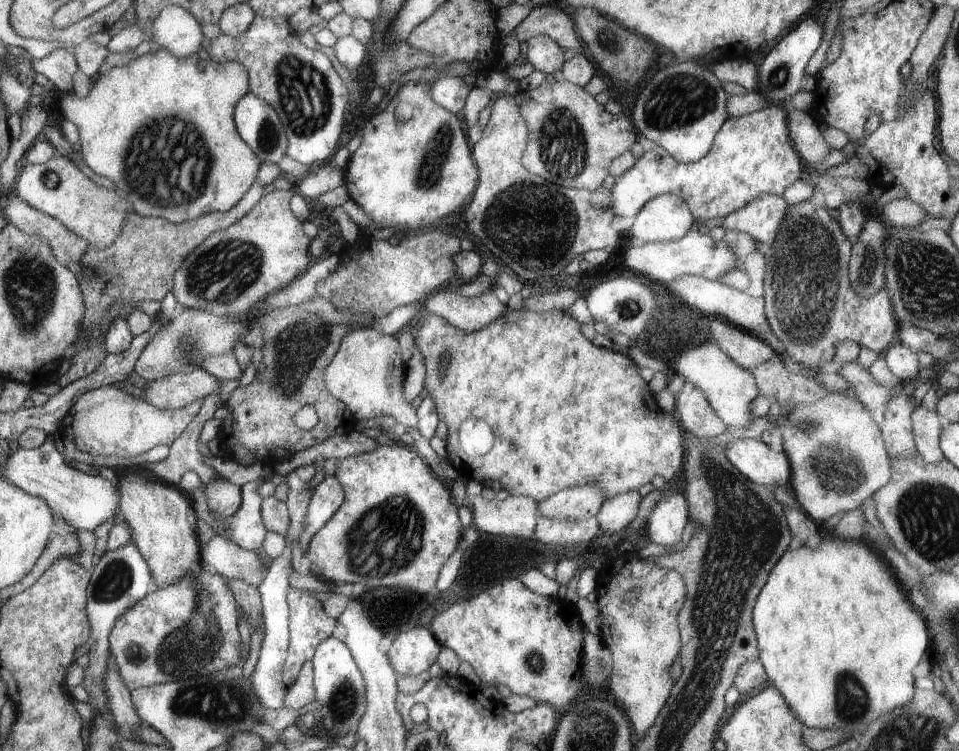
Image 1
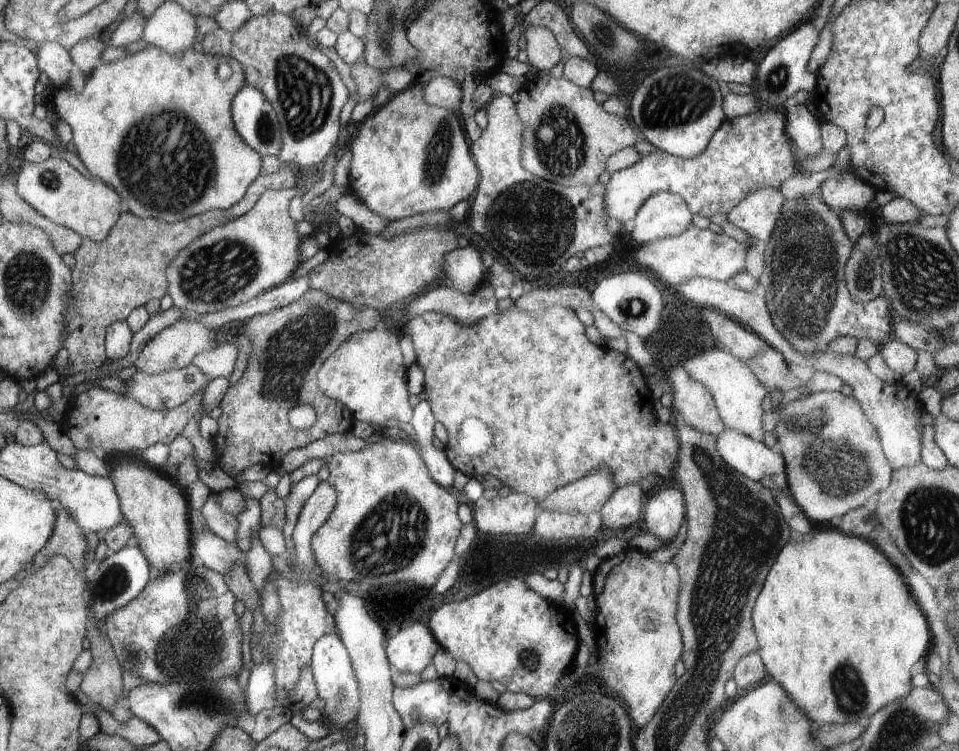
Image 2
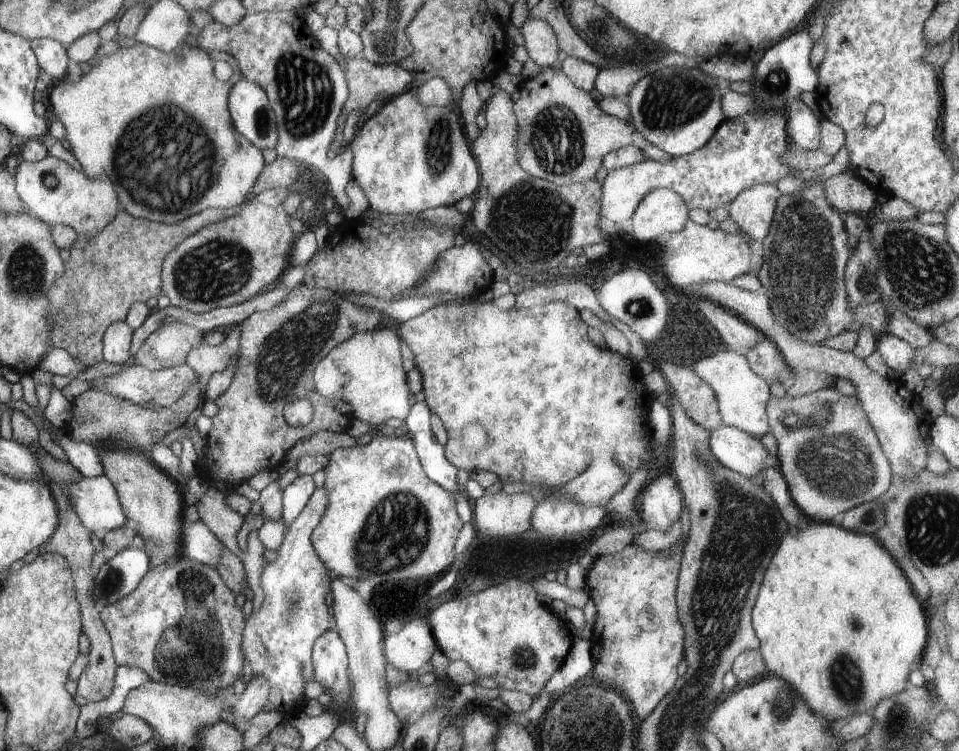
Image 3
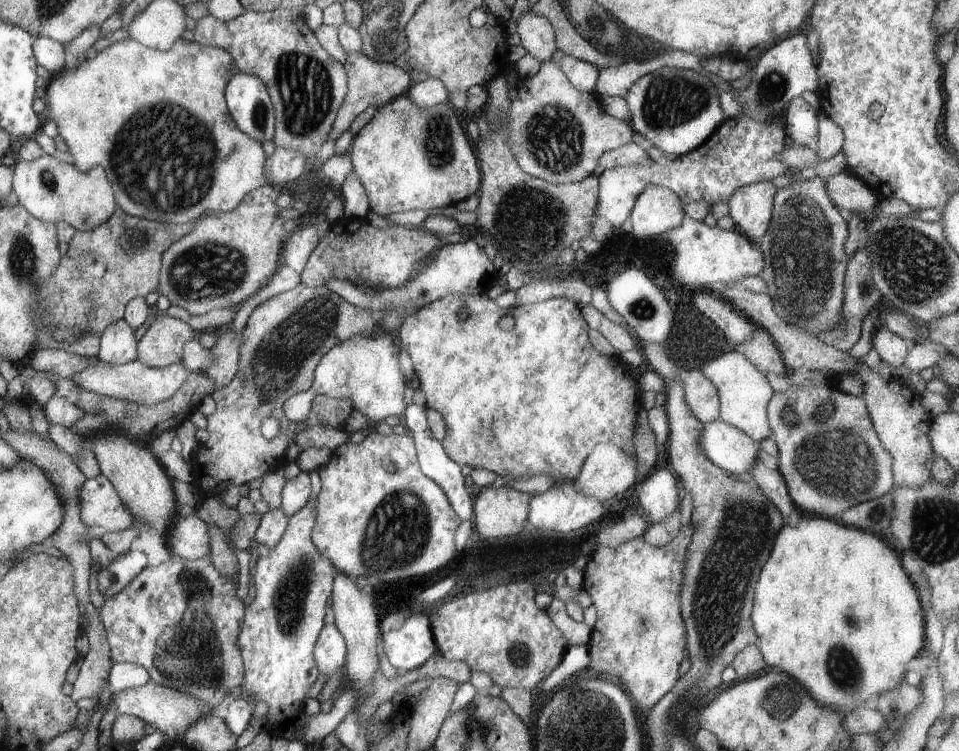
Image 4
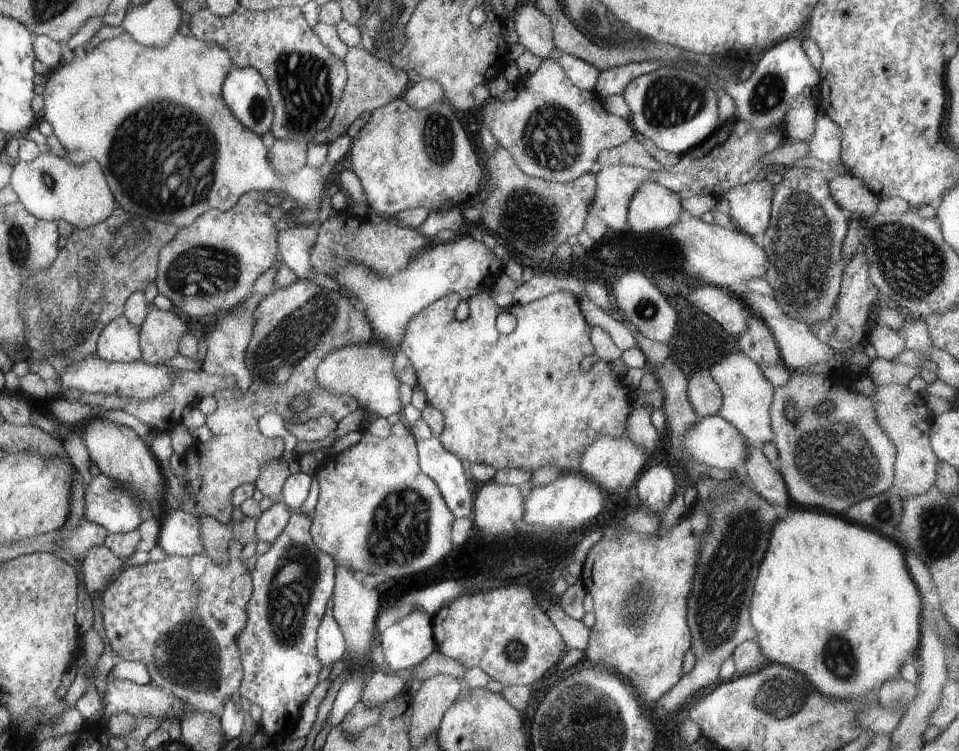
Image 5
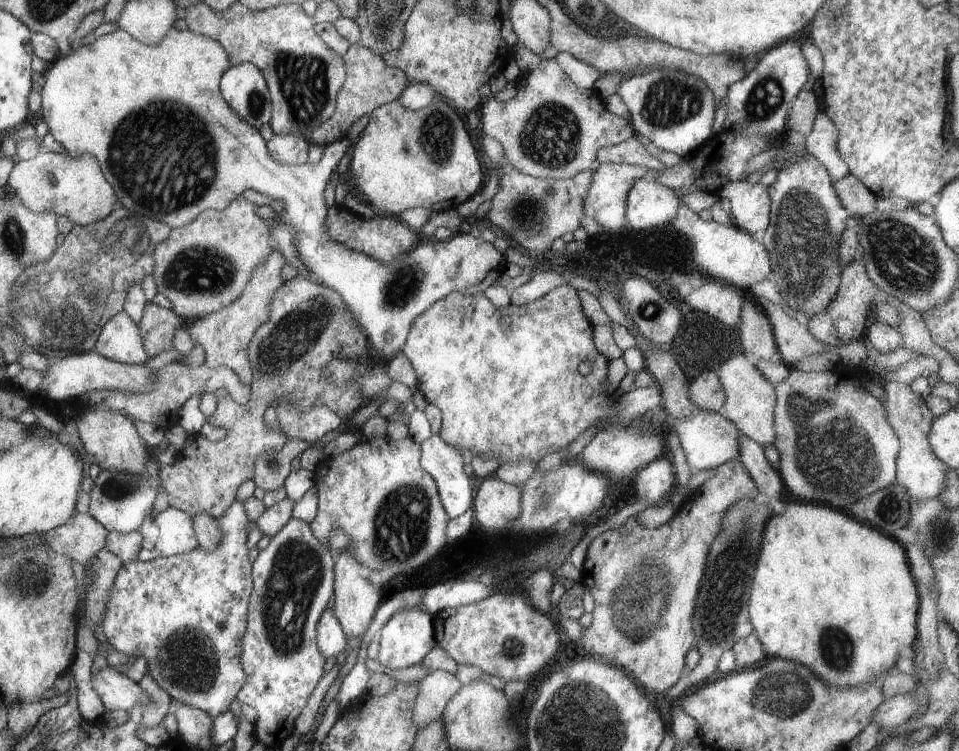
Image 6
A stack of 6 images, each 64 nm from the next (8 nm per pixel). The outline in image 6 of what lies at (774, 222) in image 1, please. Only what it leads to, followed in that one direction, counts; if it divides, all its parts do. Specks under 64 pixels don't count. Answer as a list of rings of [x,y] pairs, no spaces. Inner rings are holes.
[[[729,182],[717,190],[717,196],[729,200],[729,214],[735,228],[753,234],[769,226],[771,198],[763,184]]]

